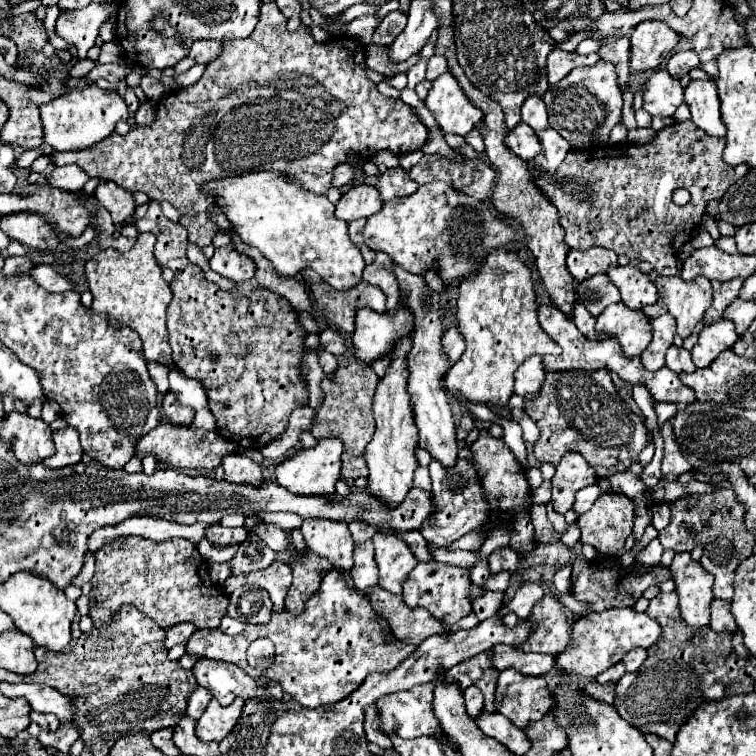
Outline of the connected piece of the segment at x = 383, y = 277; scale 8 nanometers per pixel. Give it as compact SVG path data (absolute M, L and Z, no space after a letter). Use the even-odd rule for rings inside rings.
M383 251L375 253L375 263L367 265L363 271L363 279L371 285L379 285L387 297L387 313L393 315L399 309L399 293L395 291L395 275L391 275L389 267L393 265L391 257Z

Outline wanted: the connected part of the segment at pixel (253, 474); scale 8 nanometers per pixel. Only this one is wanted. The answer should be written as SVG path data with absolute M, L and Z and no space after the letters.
M227 453L221 465L225 469L225 479L229 483L261 483L263 481L261 467L241 453Z

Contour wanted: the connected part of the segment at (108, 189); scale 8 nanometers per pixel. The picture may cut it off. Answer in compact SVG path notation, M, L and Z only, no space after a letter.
M111 181L99 183L99 187L95 189L95 199L111 213L115 223L121 223L121 219L129 219L135 209L135 201L131 199L131 195Z

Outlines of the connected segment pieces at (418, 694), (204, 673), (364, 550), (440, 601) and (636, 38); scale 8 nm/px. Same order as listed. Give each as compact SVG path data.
M436 680L405 693L393 693L375 705L383 723L383 731L397 733L403 739L415 739L419 735L443 735L433 709L433 687Z
M201 657L197 659L193 673L197 683L201 687L207 687L221 705L229 705L235 697L283 697L283 691L277 683L267 681L265 685L259 685L257 679L249 677L241 667L225 661L211 661L207 657Z
M349 523L349 531L355 539L355 565L349 571L353 577L353 583L359 591L371 591L373 587L379 585L379 573L377 573L377 563L373 559L373 541L371 537L377 533L375 527L367 523Z
M419 563L411 571L409 579L405 579L403 583L403 601L407 607L425 607L439 621L455 625L471 609L471 603L467 599L469 585L471 585L471 579L467 569L443 565L443 563Z
M643 21L631 35L631 69L647 71L657 69L673 51L679 35L665 23Z

